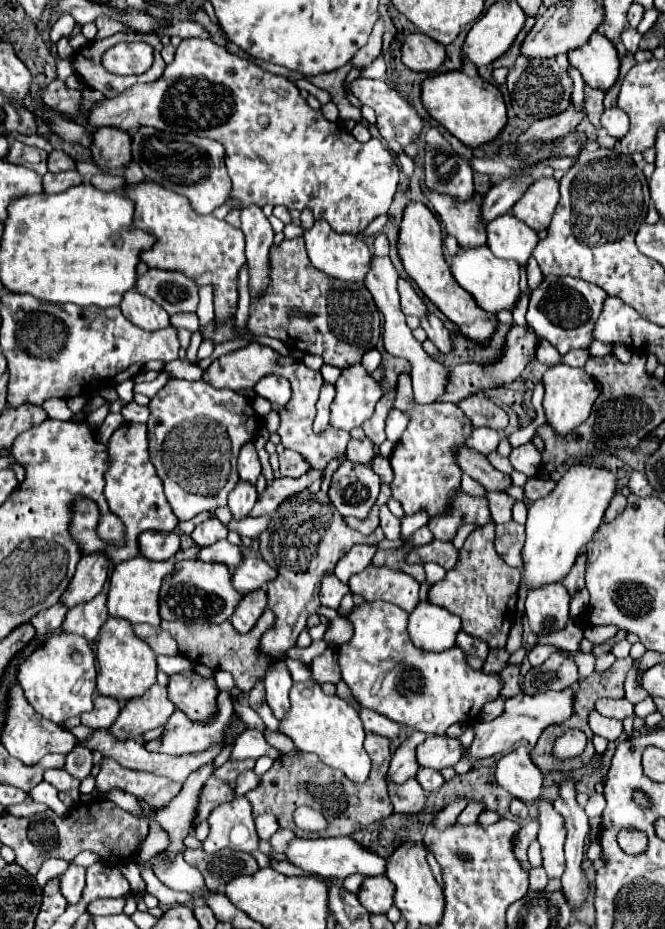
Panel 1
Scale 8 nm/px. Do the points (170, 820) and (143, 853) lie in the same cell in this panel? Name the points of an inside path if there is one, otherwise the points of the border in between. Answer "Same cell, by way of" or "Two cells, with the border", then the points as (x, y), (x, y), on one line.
Two cells, with the border (155, 813), (158, 823), (160, 823), (160, 825), (168, 832), (169, 835), (170, 844), (168, 850), (164, 854)

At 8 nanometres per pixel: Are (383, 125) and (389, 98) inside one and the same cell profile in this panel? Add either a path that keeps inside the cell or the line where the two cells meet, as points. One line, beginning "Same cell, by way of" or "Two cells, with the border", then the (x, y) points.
Same cell, by way of (390, 112)

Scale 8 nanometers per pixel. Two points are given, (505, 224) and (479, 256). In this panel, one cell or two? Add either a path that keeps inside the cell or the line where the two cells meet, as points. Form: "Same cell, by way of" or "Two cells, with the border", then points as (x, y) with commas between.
Two cells, with the border (487, 245), (490, 251), (493, 251), (493, 254), (499, 258), (513, 259), (519, 262), (521, 271), (519, 286), (522, 290)

